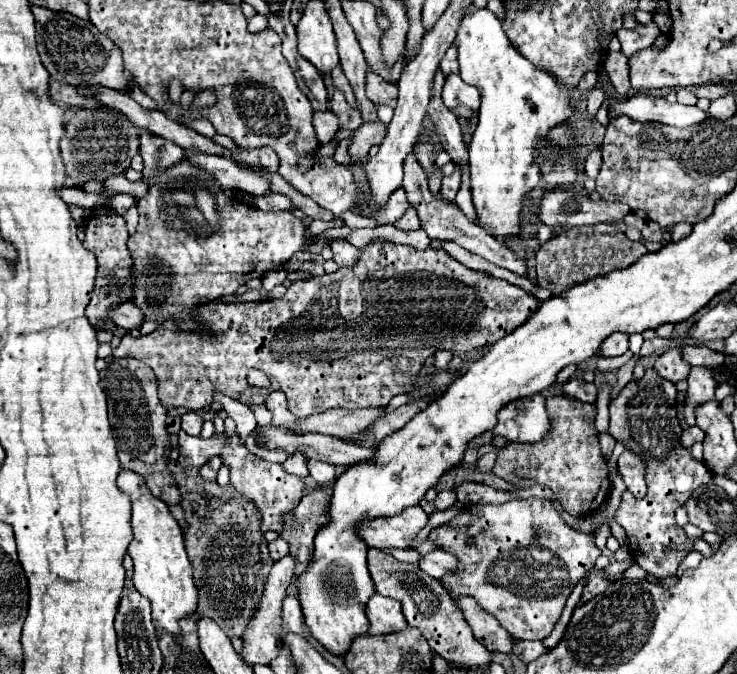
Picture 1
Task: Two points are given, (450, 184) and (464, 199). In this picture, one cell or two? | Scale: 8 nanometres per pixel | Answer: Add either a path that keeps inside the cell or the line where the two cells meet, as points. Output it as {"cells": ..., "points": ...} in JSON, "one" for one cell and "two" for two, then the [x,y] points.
{"cells":"two","points":[[455,203],[456,196],[458,195],[458,192],[461,188],[461,172],[457,169]]}

